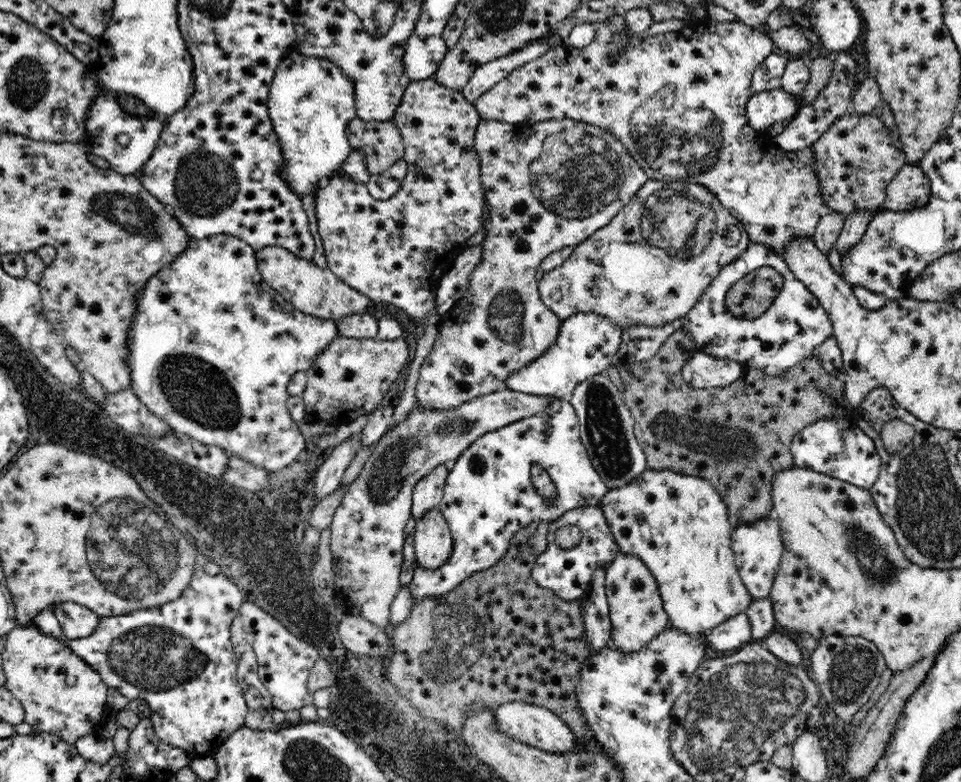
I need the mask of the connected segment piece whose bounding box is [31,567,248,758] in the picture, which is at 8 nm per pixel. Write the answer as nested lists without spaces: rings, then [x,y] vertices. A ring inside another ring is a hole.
[[[196,567],[190,585],[177,600],[122,616],[101,617],[96,631],[87,638],[67,638],[52,609],[40,611],[32,618],[31,626],[69,646],[108,686],[116,688],[128,700],[146,701],[152,709],[149,718],[157,737],[185,750],[189,756],[200,758],[214,754],[223,740],[245,726],[248,707],[237,677],[237,658],[231,641],[231,625],[244,602],[240,588],[228,576],[222,573],[210,576],[202,567]]]

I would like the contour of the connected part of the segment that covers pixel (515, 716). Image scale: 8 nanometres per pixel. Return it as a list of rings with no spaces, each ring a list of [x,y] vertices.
[[[508,702],[498,706],[494,711],[493,726],[506,736],[520,741],[534,748],[552,754],[572,752],[578,738],[571,728],[559,717],[547,708],[524,702]]]

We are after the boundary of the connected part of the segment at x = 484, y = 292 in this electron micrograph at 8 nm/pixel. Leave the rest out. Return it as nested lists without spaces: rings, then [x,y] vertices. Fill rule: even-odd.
[[[570,119],[542,121],[541,123],[519,123],[518,125],[498,122],[496,120],[481,120],[475,130],[474,145],[480,159],[480,176],[488,205],[488,221],[483,224],[486,239],[481,243],[481,261],[475,266],[468,279],[467,293],[460,299],[451,311],[445,316],[445,323],[441,325],[440,332],[434,341],[432,351],[424,359],[420,367],[420,374],[415,387],[417,405],[429,410],[452,410],[476,396],[487,395],[505,389],[504,381],[519,368],[530,364],[536,358],[544,356],[555,345],[555,338],[559,331],[562,319],[556,316],[541,300],[538,292],[538,280],[534,277],[540,263],[553,252],[564,247],[574,248],[584,242],[593,232],[599,231],[610,223],[620,210],[630,202],[630,199],[642,188],[649,179],[646,171],[640,168],[628,150],[616,139],[616,136],[604,131],[600,127]]]

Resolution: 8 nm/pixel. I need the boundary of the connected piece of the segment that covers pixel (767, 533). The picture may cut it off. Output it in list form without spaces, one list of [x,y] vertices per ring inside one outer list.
[[[768,516],[734,528],[731,536],[731,548],[734,551],[737,572],[753,601],[769,598],[773,580],[784,552],[783,536],[778,521]]]

